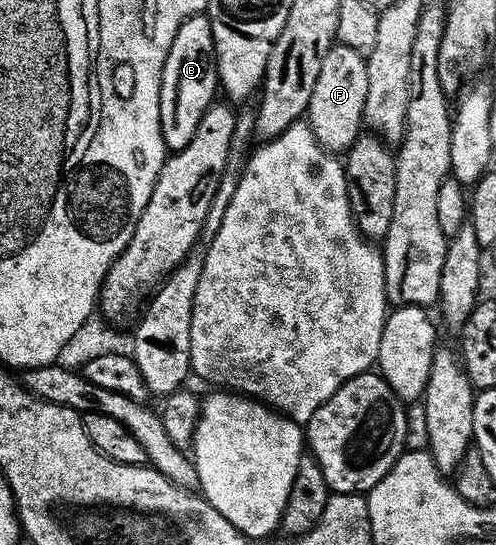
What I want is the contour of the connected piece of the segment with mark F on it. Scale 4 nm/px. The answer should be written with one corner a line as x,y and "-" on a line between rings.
334,44
320,64
320,74
312,90
311,102
304,115
319,144
331,152
345,152
363,133
362,112
367,99
368,68
366,58
356,48

